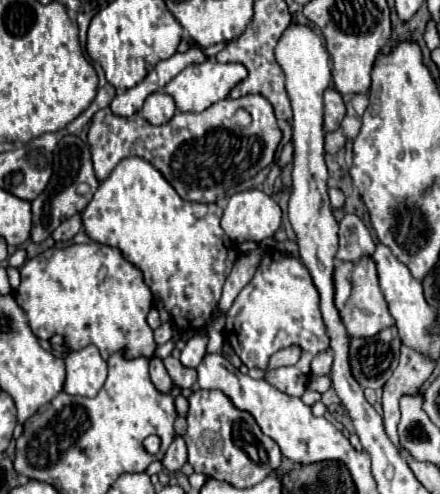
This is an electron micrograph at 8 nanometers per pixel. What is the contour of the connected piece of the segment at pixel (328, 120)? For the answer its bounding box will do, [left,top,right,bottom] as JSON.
[323,89,345,131]

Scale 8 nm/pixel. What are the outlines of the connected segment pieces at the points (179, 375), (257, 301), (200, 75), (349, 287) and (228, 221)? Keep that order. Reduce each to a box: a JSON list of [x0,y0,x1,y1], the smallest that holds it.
[[163,355,197,389],[223,249,329,397],[165,59,247,111],[333,257,395,337],[221,189,281,243]]

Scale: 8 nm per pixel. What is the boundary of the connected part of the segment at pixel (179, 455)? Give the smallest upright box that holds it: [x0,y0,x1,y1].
[161,437,187,473]

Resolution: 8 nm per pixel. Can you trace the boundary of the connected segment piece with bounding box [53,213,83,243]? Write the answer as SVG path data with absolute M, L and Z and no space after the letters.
M77 213L77 215L65 219L65 221L53 231L53 239L55 239L57 243L59 243L59 241L71 241L71 239L79 233L81 227L83 227L83 219L81 219L81 215Z

